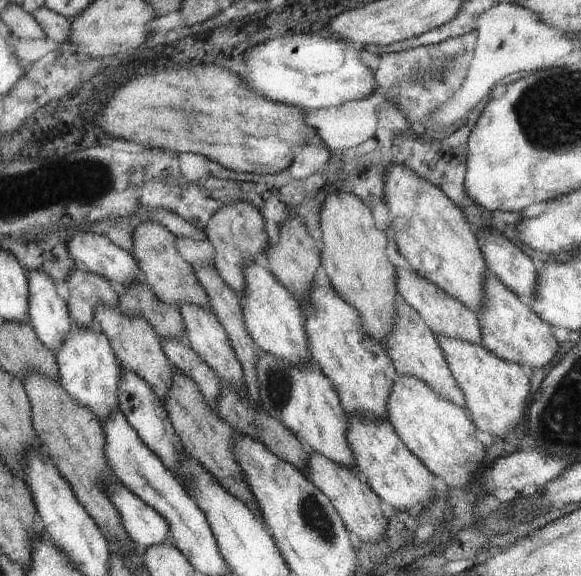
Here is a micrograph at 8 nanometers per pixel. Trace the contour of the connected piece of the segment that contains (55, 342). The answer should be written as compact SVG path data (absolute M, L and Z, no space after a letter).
M41 270L27 274L29 285L28 316L40 342L56 352L74 326L67 304L56 291L53 280Z

